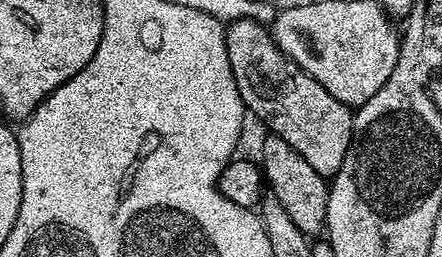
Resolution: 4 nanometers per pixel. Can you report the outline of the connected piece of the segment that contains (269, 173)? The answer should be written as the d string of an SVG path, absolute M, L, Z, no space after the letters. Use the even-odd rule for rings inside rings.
M273 133L266 135L263 142L263 171L266 185L269 187L270 197L276 198L289 212L293 224L301 228L301 232L308 236L322 235L327 224L327 192L329 189L328 179L322 178L318 172L310 166L293 147L281 136Z

